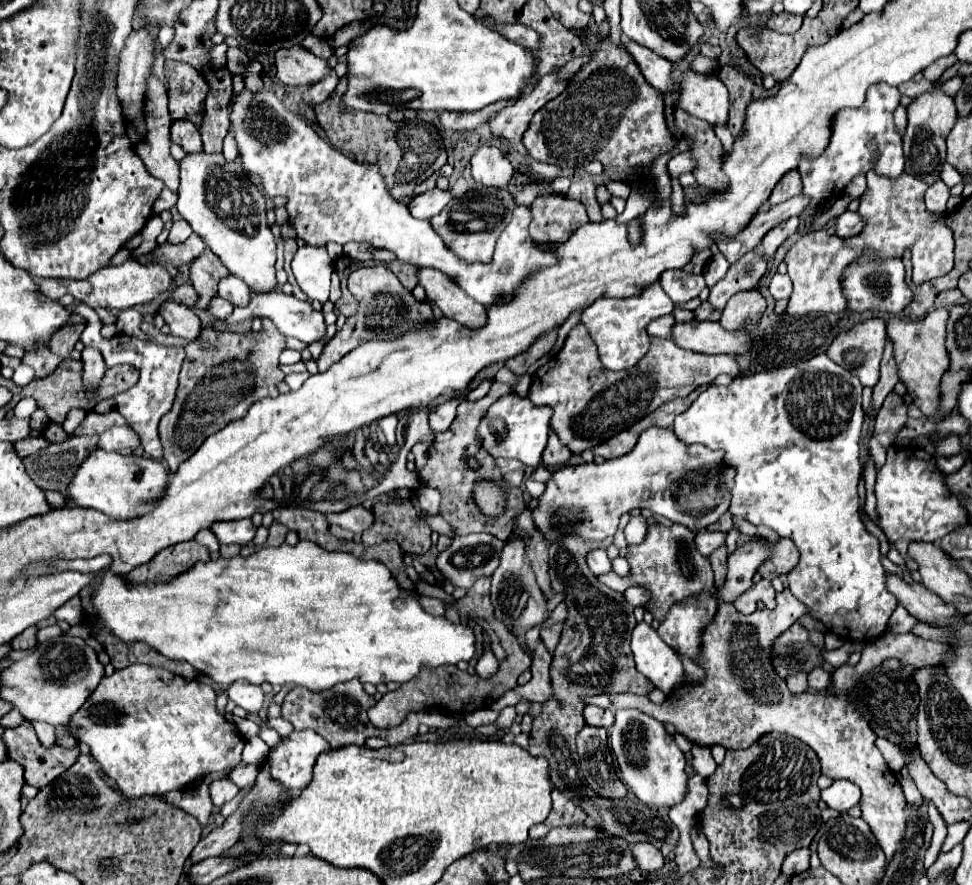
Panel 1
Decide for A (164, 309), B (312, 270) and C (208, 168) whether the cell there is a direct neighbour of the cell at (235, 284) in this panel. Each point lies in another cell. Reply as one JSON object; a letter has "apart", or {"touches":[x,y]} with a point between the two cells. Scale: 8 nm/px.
{"A":"apart","B":"apart","C":{"touches":[241,280]}}

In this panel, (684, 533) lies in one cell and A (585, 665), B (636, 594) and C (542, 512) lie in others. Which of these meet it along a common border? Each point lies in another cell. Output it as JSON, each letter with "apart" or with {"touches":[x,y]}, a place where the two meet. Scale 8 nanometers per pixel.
{"A":{"touches":[608,586]},"B":{"touches":[641,586]},"C":{"touches":[686,526]}}

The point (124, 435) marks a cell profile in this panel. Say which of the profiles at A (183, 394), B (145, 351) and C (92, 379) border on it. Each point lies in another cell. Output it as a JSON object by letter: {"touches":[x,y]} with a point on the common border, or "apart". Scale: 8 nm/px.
{"A":"apart","B":{"touches":[134,431]},"C":"apart"}

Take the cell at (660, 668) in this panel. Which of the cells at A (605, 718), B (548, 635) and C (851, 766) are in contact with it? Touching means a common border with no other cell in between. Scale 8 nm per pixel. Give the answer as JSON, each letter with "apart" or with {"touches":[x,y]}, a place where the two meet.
{"A":"apart","B":"apart","C":{"touches":[675,687]}}

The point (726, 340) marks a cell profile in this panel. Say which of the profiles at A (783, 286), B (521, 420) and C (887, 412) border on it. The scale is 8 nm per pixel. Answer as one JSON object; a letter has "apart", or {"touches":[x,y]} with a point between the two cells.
{"A":"apart","B":"apart","C":"apart"}

